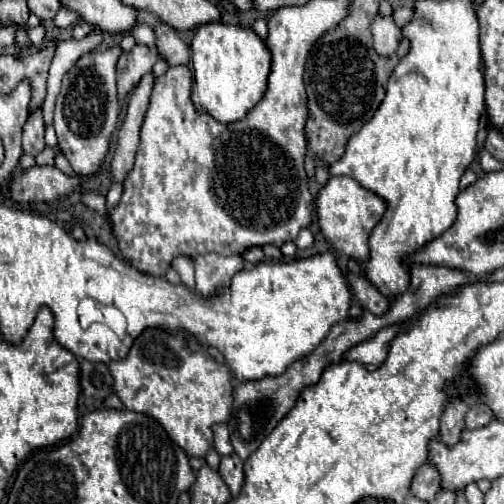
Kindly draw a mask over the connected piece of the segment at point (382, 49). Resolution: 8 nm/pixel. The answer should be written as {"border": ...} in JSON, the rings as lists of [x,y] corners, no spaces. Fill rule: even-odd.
{"border":[[[378,15],[372,21],[372,39],[374,39],[374,49],[376,53],[384,57],[392,57],[402,41],[402,29],[396,25],[396,21],[388,15]]]}

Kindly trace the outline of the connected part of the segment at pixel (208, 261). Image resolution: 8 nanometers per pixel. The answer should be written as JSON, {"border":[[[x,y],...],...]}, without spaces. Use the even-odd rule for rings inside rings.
{"border":[[[206,253],[194,257],[194,267],[196,267],[196,291],[202,293],[204,297],[214,295],[224,283],[228,285],[234,273],[242,271],[242,257],[240,255],[230,255],[224,257],[220,253]]]}

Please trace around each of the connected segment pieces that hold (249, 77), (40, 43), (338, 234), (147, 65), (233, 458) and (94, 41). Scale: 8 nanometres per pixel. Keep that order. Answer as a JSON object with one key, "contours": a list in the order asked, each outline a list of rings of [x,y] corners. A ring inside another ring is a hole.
{"contours":[[[[206,23],[200,25],[190,43],[190,63],[188,69],[192,71],[192,103],[196,105],[198,113],[208,113],[218,123],[234,123],[246,117],[246,113],[262,99],[266,91],[266,77],[270,73],[270,53],[264,41],[252,29],[244,29],[232,23]]],[[[40,23],[38,27],[32,27],[30,31],[28,31],[28,35],[30,35],[30,39],[32,39],[32,43],[36,45],[36,47],[44,47],[44,43],[46,43],[46,27]]],[[[330,177],[330,181],[318,191],[314,199],[318,229],[324,239],[350,259],[366,261],[368,259],[368,235],[372,227],[380,221],[386,211],[384,201],[366,189],[362,189],[352,177]]],[[[134,45],[132,51],[122,53],[118,59],[118,95],[124,99],[126,93],[130,93],[144,73],[150,73],[154,63],[158,61],[158,51],[148,45]]],[[[226,455],[220,459],[220,475],[222,479],[226,481],[232,497],[238,497],[240,495],[240,489],[242,489],[242,483],[244,483],[244,465],[240,461],[238,455]]],[[[94,27],[94,31],[84,37],[82,41],[76,41],[76,39],[70,39],[70,41],[62,41],[58,43],[56,47],[56,55],[52,59],[52,67],[50,67],[50,77],[48,77],[48,95],[46,95],[46,101],[42,105],[44,109],[44,123],[50,125],[52,123],[52,113],[54,113],[54,101],[60,93],[60,83],[62,83],[62,77],[66,75],[66,71],[88,51],[96,49],[102,41],[102,31],[98,27]]]]}

